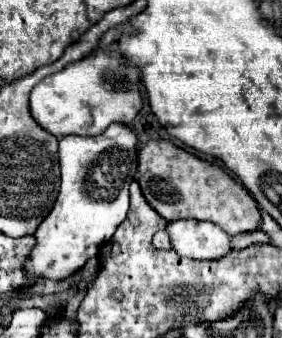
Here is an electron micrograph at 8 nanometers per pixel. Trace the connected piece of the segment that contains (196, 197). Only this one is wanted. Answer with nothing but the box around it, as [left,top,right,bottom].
[138,140,262,234]

